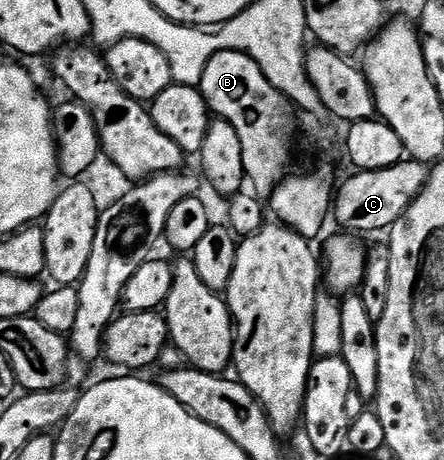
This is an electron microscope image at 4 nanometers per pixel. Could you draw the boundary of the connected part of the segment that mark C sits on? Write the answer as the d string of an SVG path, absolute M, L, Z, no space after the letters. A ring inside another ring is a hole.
M404 159L393 167L385 167L377 171L352 172L352 177L340 189L338 186L334 194L334 220L339 220L347 228L344 230L354 231L359 235L375 233L378 229L390 230L425 187L428 172L428 166L424 162L414 159Z

